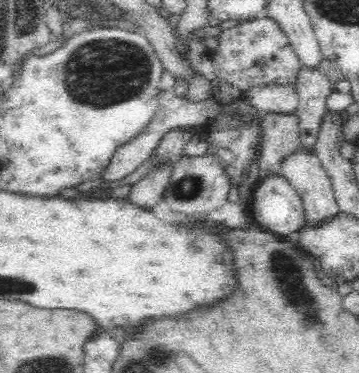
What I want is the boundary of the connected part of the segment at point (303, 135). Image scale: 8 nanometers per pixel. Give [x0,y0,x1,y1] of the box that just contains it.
[295,67,333,156]

